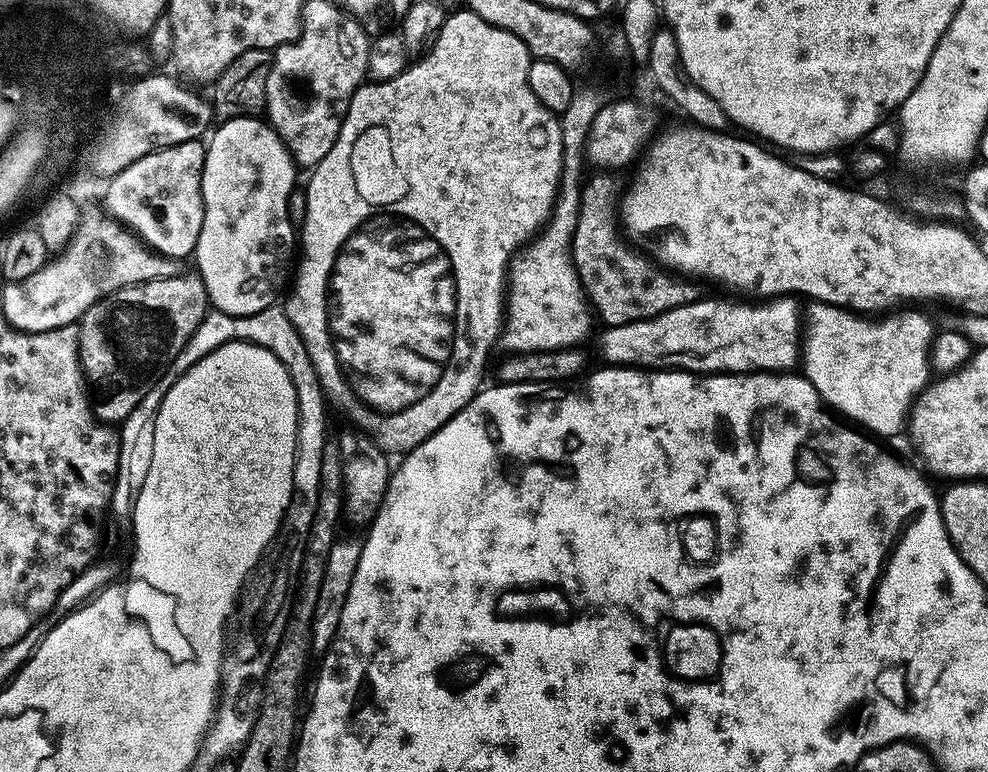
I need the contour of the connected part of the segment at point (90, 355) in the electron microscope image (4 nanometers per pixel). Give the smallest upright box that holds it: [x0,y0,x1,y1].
[80,274,210,426]

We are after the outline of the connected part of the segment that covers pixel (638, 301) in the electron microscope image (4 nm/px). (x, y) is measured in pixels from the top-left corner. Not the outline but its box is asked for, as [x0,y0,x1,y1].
[572,175,698,326]

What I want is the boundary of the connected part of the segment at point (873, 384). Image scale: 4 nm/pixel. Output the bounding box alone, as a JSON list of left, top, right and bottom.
[800,301,936,438]

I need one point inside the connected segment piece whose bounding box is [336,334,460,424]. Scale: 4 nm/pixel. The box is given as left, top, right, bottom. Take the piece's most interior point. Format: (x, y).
(390, 388)

